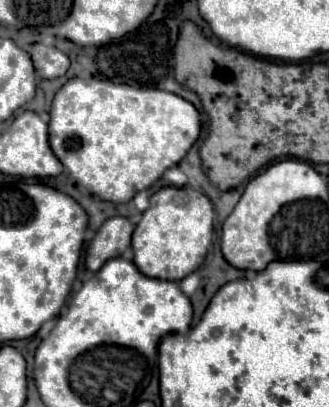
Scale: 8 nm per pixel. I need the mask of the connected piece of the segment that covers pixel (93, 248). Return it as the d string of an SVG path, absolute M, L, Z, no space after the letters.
M110 217L104 221L102 231L86 247L86 267L98 271L108 259L120 257L132 243L134 225L126 217Z

